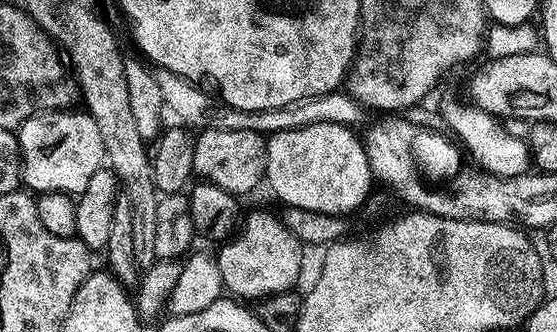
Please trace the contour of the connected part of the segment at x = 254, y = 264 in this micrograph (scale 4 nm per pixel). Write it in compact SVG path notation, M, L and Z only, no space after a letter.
M250 211L247 215L245 212L240 230L219 247L222 248L216 251L216 258L223 288L242 301L257 301L268 295L289 291L302 271L303 243L288 229L281 217L270 211Z

